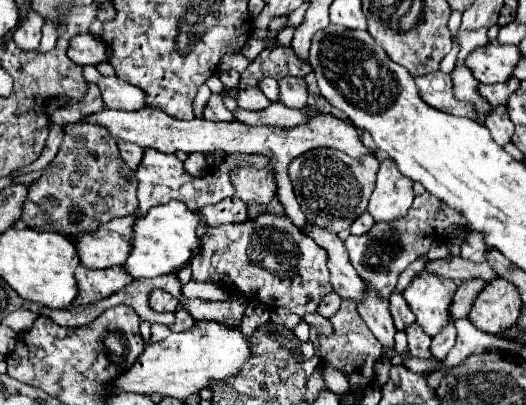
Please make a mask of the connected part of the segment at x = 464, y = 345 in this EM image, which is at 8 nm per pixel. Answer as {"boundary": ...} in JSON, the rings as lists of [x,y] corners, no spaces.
{"boundary":[[[459,318],[455,322],[455,326],[459,332],[455,346],[449,350],[449,354],[441,360],[441,364],[437,368],[423,372],[423,376],[427,376],[429,372],[435,372],[435,370],[453,368],[461,360],[465,360],[469,354],[479,354],[479,352],[489,352],[489,350],[507,350],[507,346],[509,346],[509,342],[505,338],[481,334],[467,318]]]}

